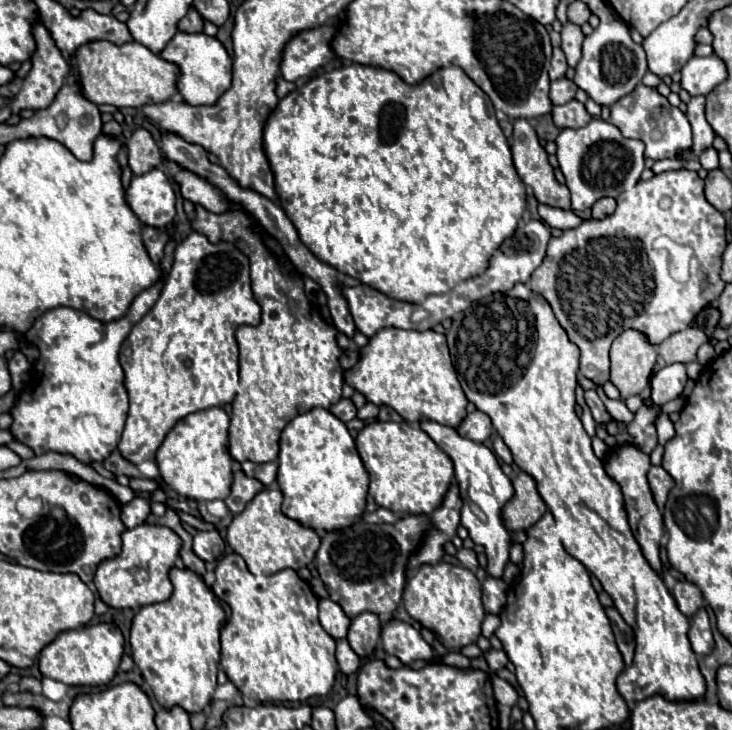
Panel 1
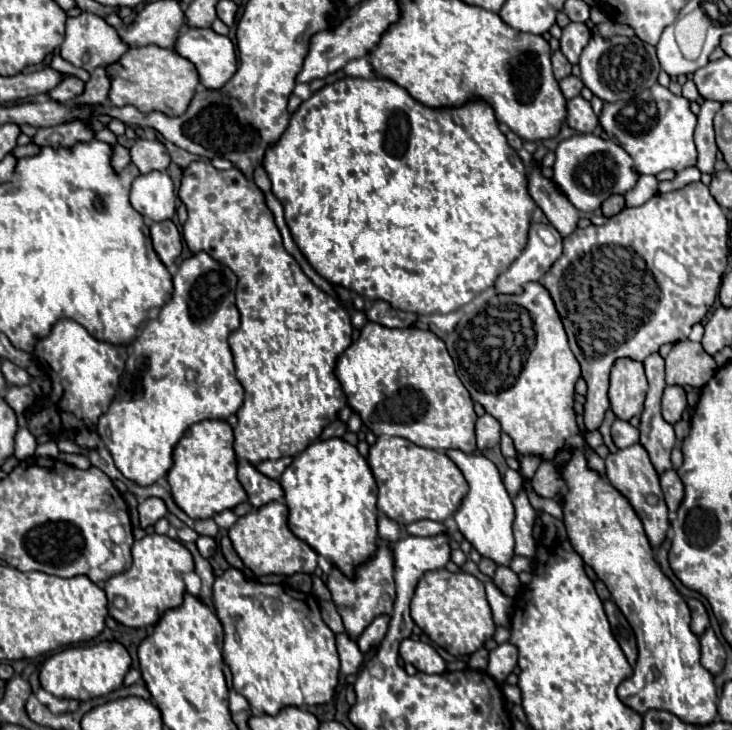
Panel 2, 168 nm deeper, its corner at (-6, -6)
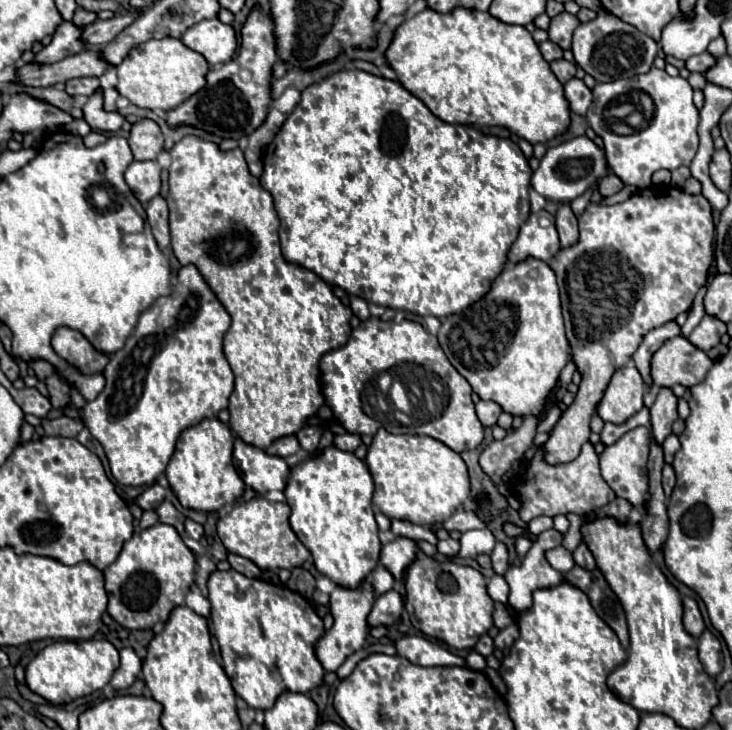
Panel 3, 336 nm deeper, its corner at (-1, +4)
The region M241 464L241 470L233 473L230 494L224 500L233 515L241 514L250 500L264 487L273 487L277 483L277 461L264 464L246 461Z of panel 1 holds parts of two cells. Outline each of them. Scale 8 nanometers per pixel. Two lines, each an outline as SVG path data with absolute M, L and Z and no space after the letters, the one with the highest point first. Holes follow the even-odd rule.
M246 461L241 463L241 470L251 479L258 480L265 487L276 486L278 464L277 461L265 462L264 464L256 464Z
M243 470L233 473L233 482L231 484L230 494L224 500L228 506L229 512L233 515L241 514L250 500L261 492L265 486L246 476Z

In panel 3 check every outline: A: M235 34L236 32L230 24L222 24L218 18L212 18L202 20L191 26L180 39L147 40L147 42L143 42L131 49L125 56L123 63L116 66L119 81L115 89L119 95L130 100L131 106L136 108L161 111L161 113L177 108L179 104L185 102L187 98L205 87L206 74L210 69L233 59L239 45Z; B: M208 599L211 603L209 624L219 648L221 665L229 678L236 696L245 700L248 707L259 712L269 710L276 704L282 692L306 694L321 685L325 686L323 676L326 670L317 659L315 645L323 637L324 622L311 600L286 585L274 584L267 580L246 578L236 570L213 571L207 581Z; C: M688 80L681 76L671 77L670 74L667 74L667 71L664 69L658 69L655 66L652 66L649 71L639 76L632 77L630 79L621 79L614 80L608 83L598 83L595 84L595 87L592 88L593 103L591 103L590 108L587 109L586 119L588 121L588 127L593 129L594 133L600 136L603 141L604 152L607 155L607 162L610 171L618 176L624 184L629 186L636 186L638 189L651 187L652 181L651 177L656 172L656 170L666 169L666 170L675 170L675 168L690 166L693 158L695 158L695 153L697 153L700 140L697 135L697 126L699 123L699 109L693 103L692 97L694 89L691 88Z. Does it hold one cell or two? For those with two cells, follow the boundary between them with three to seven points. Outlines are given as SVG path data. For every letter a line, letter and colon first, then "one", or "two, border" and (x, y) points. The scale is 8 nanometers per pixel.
A: two, border (179, 39), (188, 47), (197, 51), (210, 68)
B: one
C: one

